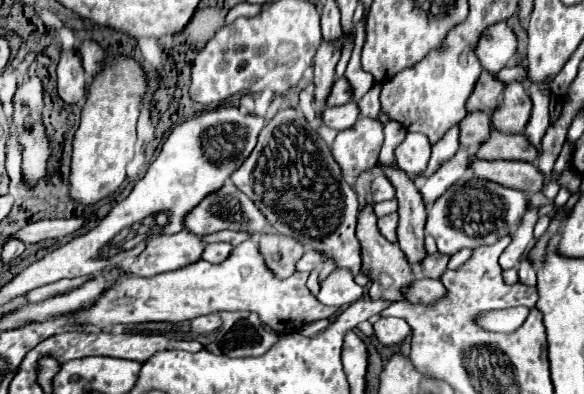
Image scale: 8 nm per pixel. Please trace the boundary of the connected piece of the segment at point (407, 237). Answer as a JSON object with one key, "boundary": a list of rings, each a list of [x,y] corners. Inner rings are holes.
{"boundary":[[[380,168],[388,180],[396,188],[396,200],[398,200],[398,246],[406,254],[408,262],[412,266],[420,266],[422,260],[428,256],[424,248],[424,224],[426,224],[426,206],[418,192],[418,188],[404,176],[398,168]]]}

